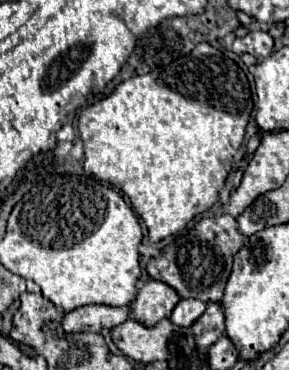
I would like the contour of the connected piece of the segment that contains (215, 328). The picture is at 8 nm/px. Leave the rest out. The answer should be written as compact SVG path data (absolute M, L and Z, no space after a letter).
M207 303L205 313L193 323L193 337L199 347L211 347L225 333L225 313L221 311L221 303Z

